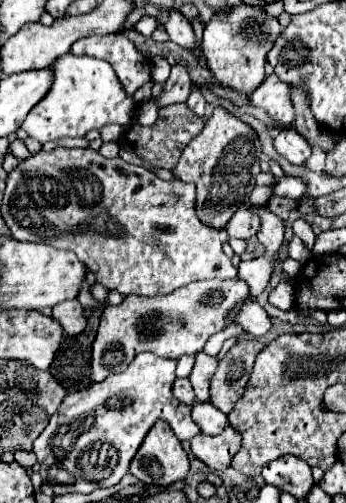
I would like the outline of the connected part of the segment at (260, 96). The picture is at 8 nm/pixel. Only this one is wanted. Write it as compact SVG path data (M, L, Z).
M277 75L267 77L257 91L249 97L253 107L263 109L277 125L275 127L291 127L293 123L293 103L291 103L291 87L287 83L281 83Z

